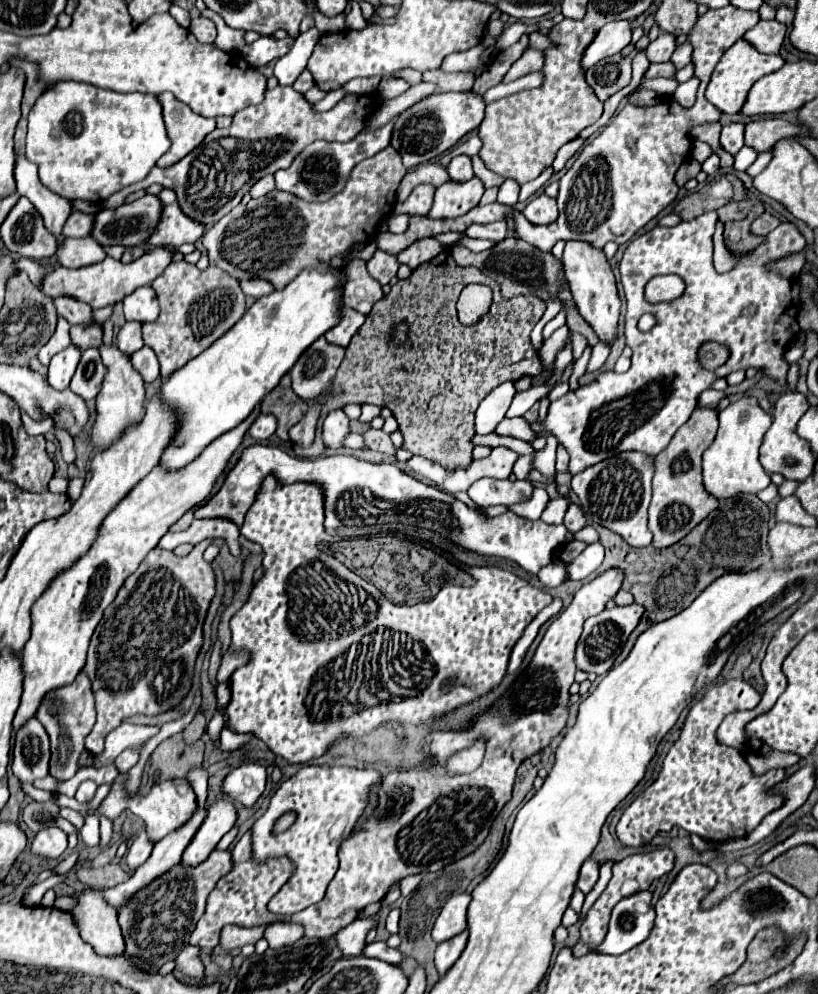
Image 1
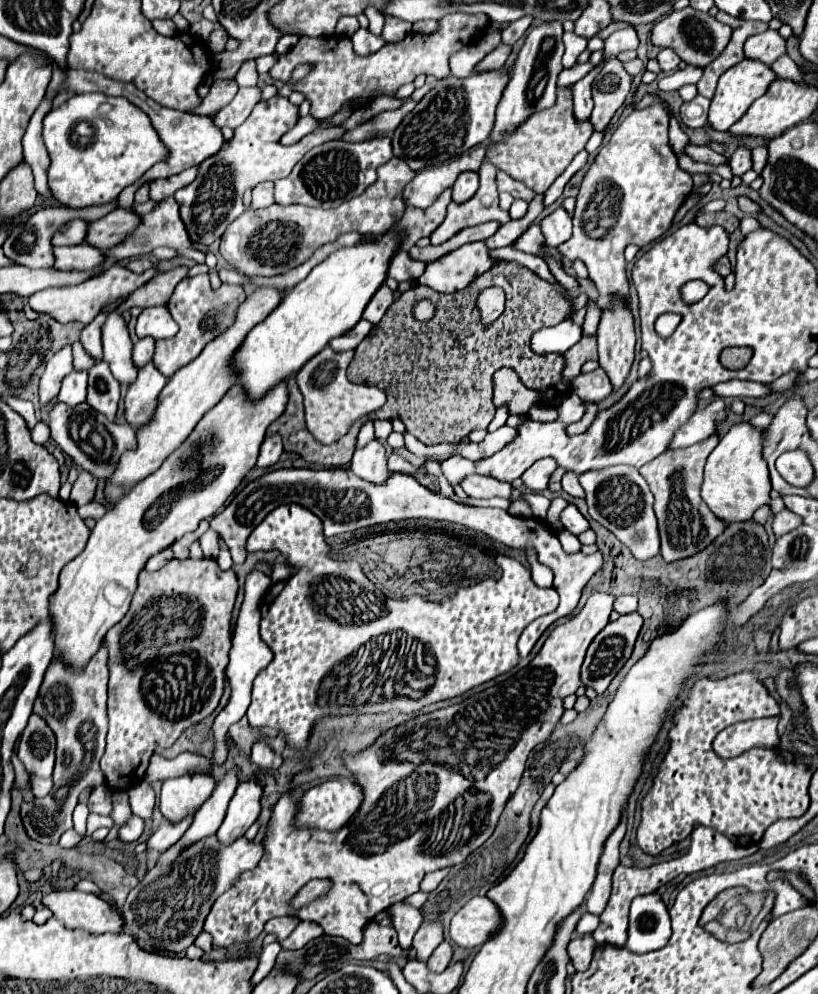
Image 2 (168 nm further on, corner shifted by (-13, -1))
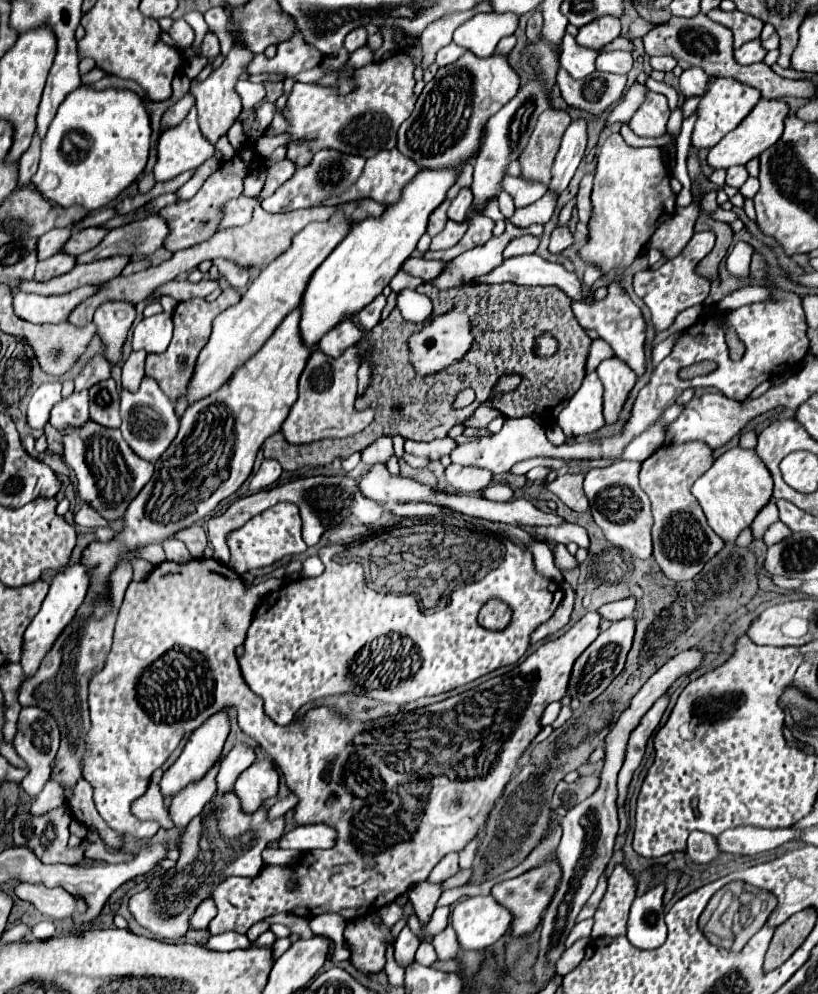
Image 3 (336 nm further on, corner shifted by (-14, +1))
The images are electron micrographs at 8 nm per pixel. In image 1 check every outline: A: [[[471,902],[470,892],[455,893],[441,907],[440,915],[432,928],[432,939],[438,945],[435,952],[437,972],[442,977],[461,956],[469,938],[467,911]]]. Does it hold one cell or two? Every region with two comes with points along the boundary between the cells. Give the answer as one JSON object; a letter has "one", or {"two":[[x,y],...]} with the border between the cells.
{"A":{"two":[[466,927],[449,939],[437,943]]}}

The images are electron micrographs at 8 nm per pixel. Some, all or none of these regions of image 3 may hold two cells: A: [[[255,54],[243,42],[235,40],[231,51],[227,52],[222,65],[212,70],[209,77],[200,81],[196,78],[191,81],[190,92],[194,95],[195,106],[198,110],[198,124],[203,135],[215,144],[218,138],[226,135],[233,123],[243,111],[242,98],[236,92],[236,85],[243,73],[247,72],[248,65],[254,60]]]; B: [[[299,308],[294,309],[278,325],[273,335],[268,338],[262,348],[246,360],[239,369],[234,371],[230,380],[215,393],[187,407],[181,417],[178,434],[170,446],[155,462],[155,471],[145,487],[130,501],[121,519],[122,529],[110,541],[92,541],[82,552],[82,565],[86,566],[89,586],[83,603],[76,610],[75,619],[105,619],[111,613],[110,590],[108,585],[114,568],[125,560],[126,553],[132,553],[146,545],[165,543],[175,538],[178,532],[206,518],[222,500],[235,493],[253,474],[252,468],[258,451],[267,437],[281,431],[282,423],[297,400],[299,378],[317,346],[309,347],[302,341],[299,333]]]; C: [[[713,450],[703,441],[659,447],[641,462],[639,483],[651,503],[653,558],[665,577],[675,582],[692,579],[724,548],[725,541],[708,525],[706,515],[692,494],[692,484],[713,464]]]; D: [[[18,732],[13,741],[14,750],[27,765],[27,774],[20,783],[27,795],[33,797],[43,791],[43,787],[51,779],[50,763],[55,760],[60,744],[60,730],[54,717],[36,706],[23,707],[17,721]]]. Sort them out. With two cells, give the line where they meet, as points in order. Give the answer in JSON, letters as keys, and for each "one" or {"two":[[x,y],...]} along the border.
{"A":"one","B":"one","C":"one","D":"one"}

